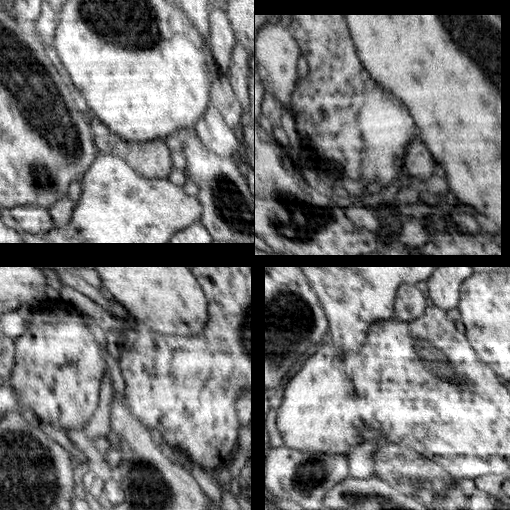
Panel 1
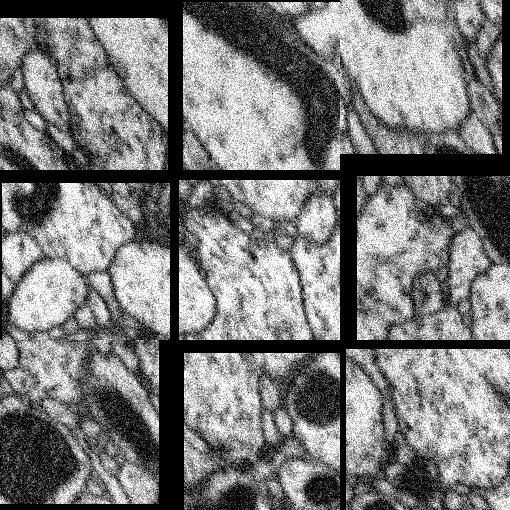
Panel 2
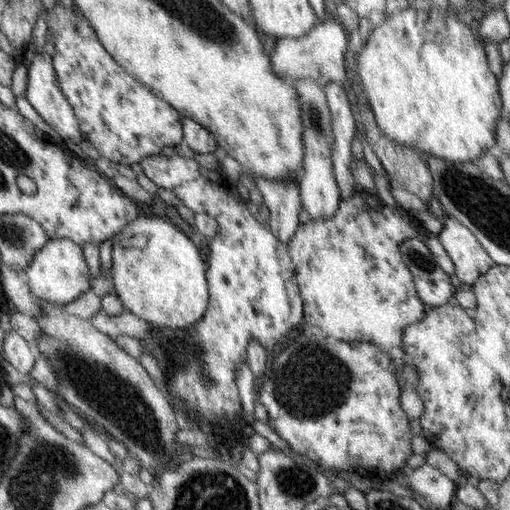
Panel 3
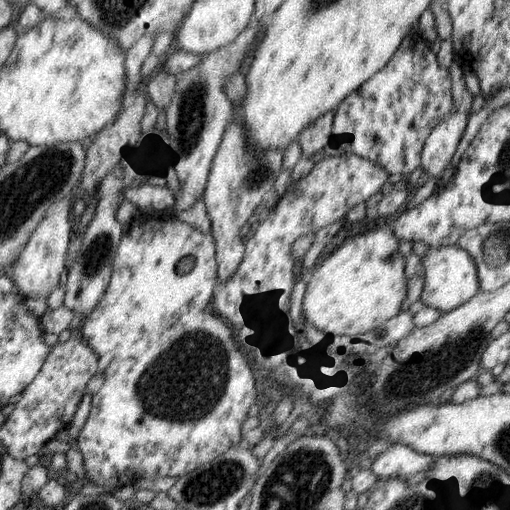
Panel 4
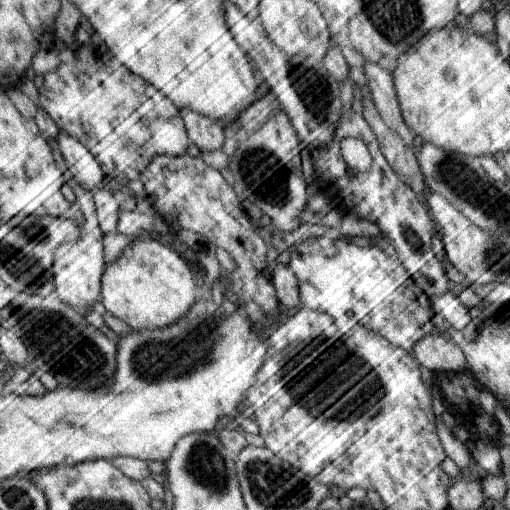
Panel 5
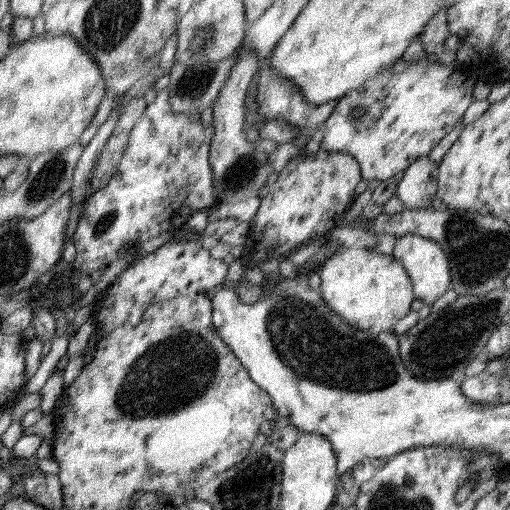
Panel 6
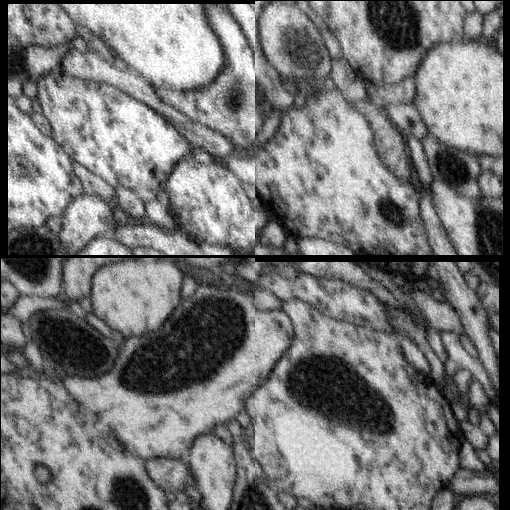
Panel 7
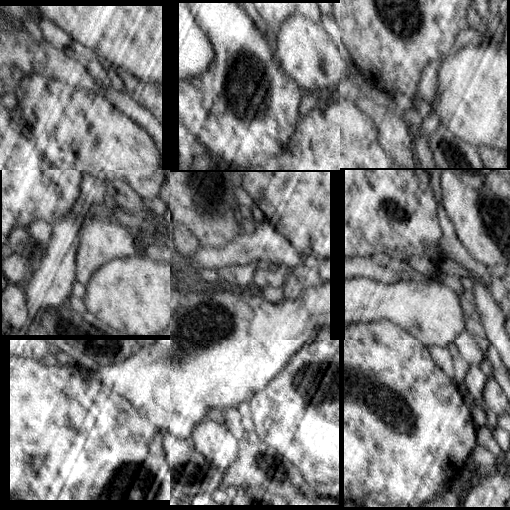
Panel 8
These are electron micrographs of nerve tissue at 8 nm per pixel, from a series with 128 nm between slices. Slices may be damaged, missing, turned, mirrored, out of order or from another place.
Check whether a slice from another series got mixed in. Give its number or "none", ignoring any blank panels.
none

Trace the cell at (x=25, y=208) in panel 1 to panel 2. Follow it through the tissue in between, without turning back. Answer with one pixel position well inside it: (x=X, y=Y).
(x=320, y=218)

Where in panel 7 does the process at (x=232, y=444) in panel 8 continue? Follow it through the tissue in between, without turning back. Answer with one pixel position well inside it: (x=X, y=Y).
(x=213, y=465)

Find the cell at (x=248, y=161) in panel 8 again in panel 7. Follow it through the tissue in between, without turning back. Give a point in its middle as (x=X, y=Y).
(x=237, y=105)

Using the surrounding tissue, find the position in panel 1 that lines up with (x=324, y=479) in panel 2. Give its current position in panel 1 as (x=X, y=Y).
(x=311, y=475)

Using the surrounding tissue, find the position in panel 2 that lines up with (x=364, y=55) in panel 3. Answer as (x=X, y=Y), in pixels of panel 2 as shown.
(x=356, y=28)

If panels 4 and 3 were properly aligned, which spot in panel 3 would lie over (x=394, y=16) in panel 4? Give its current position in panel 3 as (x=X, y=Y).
(x=105, y=19)

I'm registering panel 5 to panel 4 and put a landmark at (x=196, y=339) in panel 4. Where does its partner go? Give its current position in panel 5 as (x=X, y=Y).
(x=314, y=343)

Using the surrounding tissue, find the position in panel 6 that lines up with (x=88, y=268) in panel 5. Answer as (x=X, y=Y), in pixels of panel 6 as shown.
(x=418, y=267)

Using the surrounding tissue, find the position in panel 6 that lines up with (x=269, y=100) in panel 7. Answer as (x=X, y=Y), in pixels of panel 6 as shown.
(x=231, y=99)

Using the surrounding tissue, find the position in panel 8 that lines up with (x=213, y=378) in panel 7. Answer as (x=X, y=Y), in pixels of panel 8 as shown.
(x=212, y=370)

